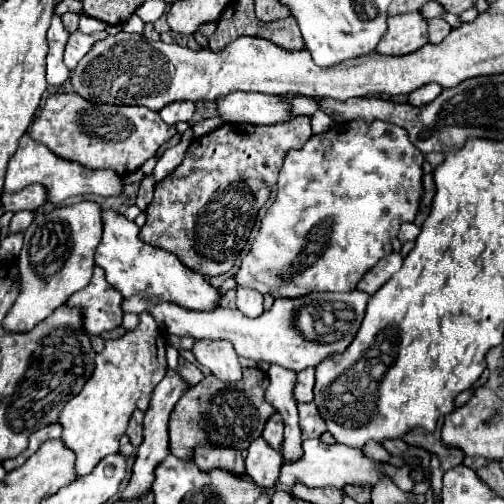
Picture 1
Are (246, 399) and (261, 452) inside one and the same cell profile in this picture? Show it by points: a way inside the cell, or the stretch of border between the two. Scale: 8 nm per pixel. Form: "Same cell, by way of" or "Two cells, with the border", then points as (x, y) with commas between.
Two cells, with the border (247, 451), (249, 449), (249, 444), (251, 444), (251, 442), (253, 442), (253, 440), (256, 440), (259, 436), (262, 436)

